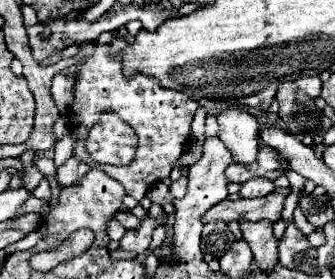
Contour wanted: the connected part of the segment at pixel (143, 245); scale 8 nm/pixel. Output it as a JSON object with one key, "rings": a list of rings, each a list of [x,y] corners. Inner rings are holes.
{"rings":[[[147,215],[137,229],[127,229],[125,231],[125,235],[121,239],[121,249],[135,251],[135,253],[145,253],[147,247],[149,247],[149,243],[151,243],[153,229],[159,227],[159,225],[165,225],[165,221]]]}

